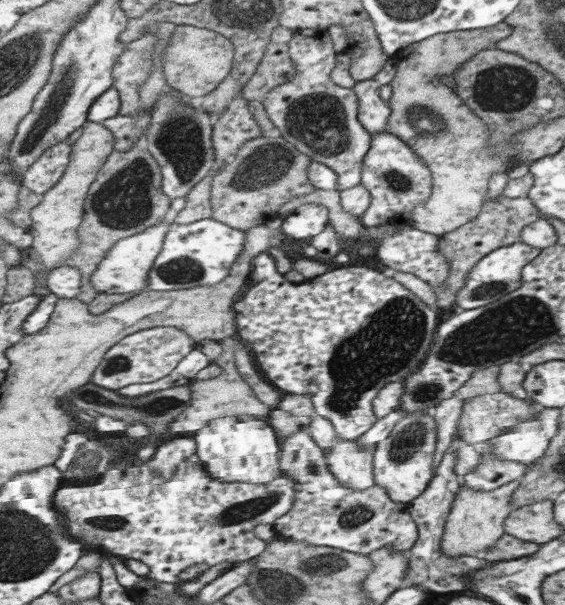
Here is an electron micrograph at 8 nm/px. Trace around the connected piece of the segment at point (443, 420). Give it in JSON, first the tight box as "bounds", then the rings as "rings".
{"bounds":[435,392,463,462],"rings":[[[455,392],[451,398],[441,400],[435,408],[435,422],[437,422],[437,452],[435,452],[435,460],[439,462],[445,454],[445,450],[449,448],[453,434],[457,432],[457,424],[459,424],[459,416],[463,412],[463,400],[459,398],[459,394]]]}

